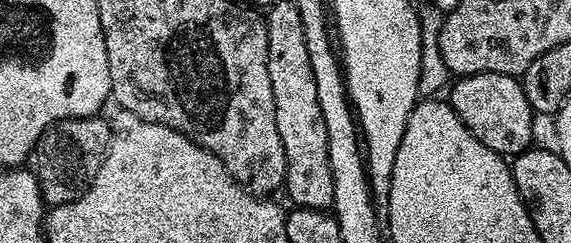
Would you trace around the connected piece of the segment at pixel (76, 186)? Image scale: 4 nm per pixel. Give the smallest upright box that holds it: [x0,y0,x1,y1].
[31,115,109,207]

